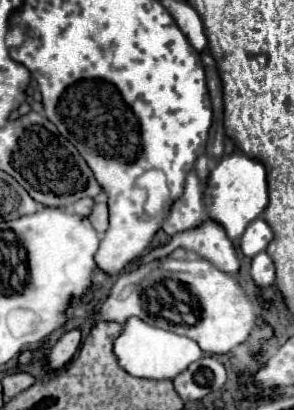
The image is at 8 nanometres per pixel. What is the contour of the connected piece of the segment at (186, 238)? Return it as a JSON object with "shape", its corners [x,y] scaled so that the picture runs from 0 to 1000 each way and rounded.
{"shape":[[[701,534],[687,539],[687,549],[667,549],[660,559],[599,568],[558,600],[514,607],[476,641],[507,641],[524,632],[568,624],[605,602],[707,632],[728,651],[796,676],[816,661],[816,632],[803,622],[796,593],[782,578],[769,578],[769,563],[728,534]]]}

